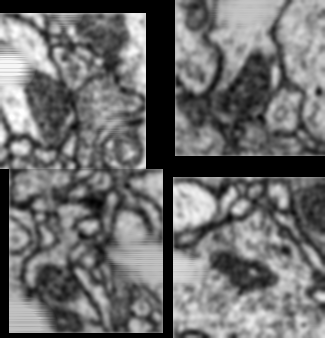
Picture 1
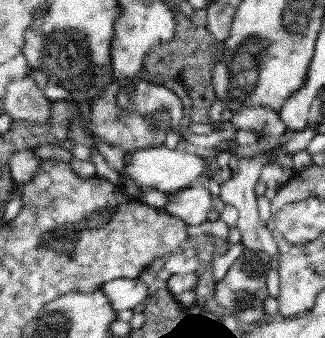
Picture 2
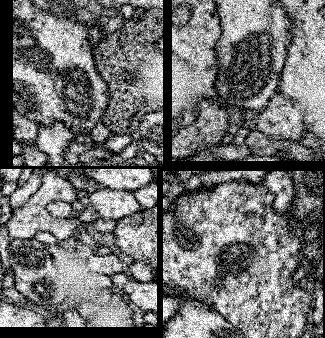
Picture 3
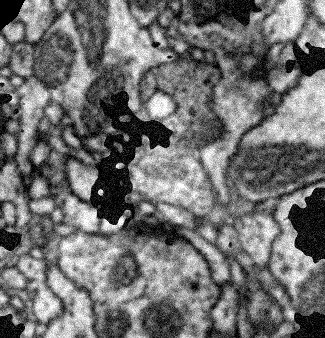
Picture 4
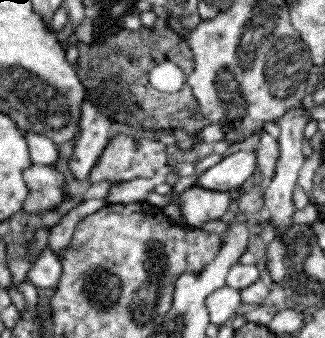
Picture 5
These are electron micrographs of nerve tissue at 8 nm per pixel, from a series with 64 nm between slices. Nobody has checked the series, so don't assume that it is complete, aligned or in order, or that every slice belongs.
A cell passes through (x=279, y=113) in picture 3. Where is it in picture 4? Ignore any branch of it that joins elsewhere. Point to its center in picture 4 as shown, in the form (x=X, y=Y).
(x=255, y=234)

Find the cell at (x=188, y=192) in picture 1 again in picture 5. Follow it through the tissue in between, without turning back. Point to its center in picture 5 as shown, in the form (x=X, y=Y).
(x=231, y=172)

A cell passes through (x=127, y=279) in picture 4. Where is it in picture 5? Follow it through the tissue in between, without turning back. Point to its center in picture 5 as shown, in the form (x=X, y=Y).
(x=117, y=283)

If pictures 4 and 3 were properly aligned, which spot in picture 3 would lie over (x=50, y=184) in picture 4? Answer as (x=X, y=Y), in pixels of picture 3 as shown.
(x=65, y=195)

